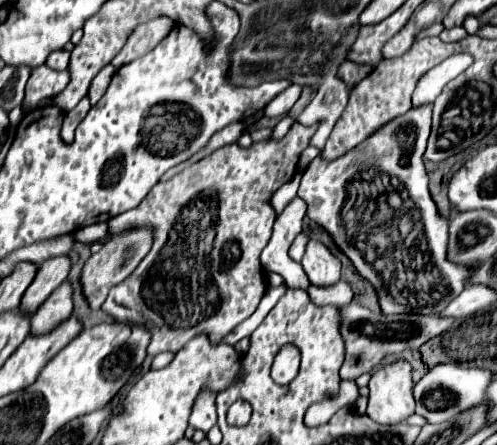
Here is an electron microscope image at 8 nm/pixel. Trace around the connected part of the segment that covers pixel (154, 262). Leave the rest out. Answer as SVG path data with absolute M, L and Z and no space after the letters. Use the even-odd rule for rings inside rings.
M293 122L283 140L263 140L251 144L249 148L227 144L175 174L167 182L157 182L137 208L109 220L109 236L139 228L141 224L153 230L151 252L139 262L127 280L111 288L101 306L101 310L111 314L115 322L141 324L149 328L149 358L157 356L159 352L177 352L197 332L209 334L211 344L217 346L235 326L255 312L259 298L263 298L267 290L265 270L259 264L259 254L269 240L271 226L277 218L275 210L271 208L271 196L279 186L293 178L293 166L297 164L299 154L309 146L311 134L313 128Z

